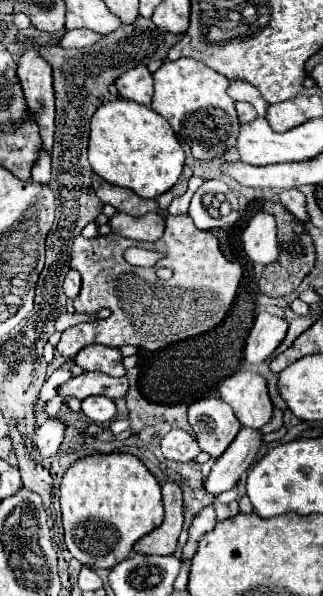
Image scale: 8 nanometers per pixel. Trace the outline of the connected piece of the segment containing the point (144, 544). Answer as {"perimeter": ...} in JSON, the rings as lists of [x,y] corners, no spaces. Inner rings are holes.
{"perimeter":[[[163,483],[163,505],[165,505],[165,519],[163,523],[143,535],[135,543],[137,553],[147,555],[171,555],[175,553],[177,539],[183,527],[183,493],[177,483]]]}

